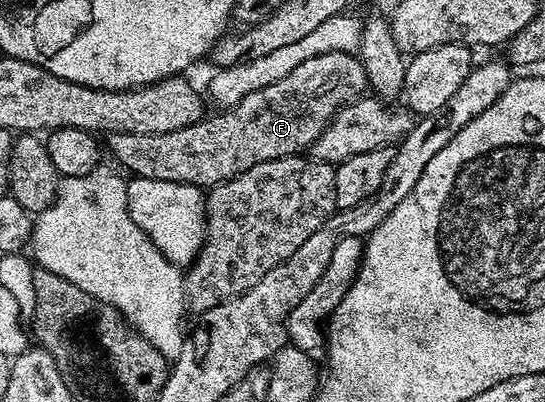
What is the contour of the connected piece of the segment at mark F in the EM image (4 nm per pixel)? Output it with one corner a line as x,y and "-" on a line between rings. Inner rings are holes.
345,51
321,53
317,57
309,57
309,61
301,61
301,65
297,65
293,73
285,73
281,81
273,81
273,85
265,85
265,89
257,89
249,93
235,107
215,113
219,115
213,116
212,119
204,117
198,123
182,127
173,133
146,135
145,133
113,131
106,136
105,147
106,150
107,147
111,150
112,157
124,167
122,168
124,172
132,171
130,173
132,176
210,189
253,169
253,165
261,165
270,159
280,159
286,155
306,152
317,141
317,137
321,137
321,133
329,125
331,118
342,107
347,107
360,98
368,87
363,64
354,54

